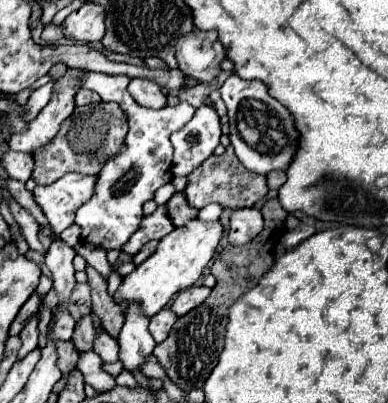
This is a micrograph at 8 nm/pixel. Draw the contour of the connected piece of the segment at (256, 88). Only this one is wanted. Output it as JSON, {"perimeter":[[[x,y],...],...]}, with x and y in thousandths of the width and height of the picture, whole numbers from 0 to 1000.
{"perimeter":[[[598,184],[572,208],[567,228],[593,293],[593,352],[619,402],[639,422],[680,437],[701,422],[737,422],[773,357],[773,328],[747,273],[691,233],[691,213],[680,213],[675,199],[629,199],[613,184]]]}

